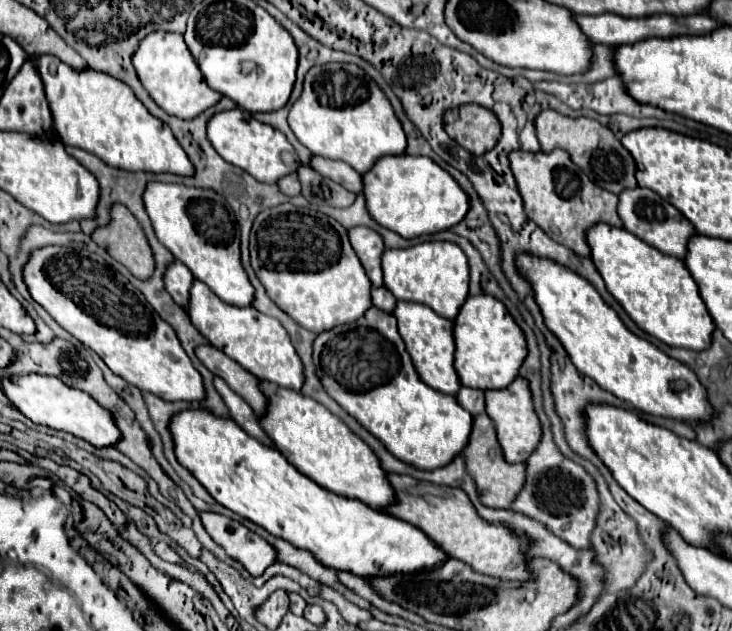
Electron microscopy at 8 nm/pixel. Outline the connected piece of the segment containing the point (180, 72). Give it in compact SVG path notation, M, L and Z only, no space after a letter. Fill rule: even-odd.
M167 31L149 33L133 53L133 67L143 87L149 89L151 99L173 117L193 119L197 113L213 107L221 99L221 95L205 83L183 37L177 33Z

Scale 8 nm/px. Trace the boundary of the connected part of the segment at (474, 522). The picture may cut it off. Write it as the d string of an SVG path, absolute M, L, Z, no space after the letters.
M389 473L387 481L391 483L395 491L395 501L383 507L381 511L419 527L449 557L467 563L469 567L473 567L473 571L481 575L507 579L507 581L525 581L529 577L525 569L527 557L523 555L525 537L517 537L501 525L489 525L487 521L483 521L475 513L471 501L461 489L433 485L433 483L417 481L409 475L397 475L397 473Z

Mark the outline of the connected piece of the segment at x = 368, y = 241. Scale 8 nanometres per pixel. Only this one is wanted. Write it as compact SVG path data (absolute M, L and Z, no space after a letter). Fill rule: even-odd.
M353 227L349 229L349 241L369 275L373 287L383 285L383 275L381 275L381 253L383 253L383 239L373 231L365 227Z

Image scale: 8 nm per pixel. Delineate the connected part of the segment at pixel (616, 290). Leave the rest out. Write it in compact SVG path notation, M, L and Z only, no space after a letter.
M595 223L591 229L587 229L587 243L593 265L603 277L607 291L627 311L639 329L671 347L703 351L711 345L715 323L681 259L665 255L633 233L607 223Z

